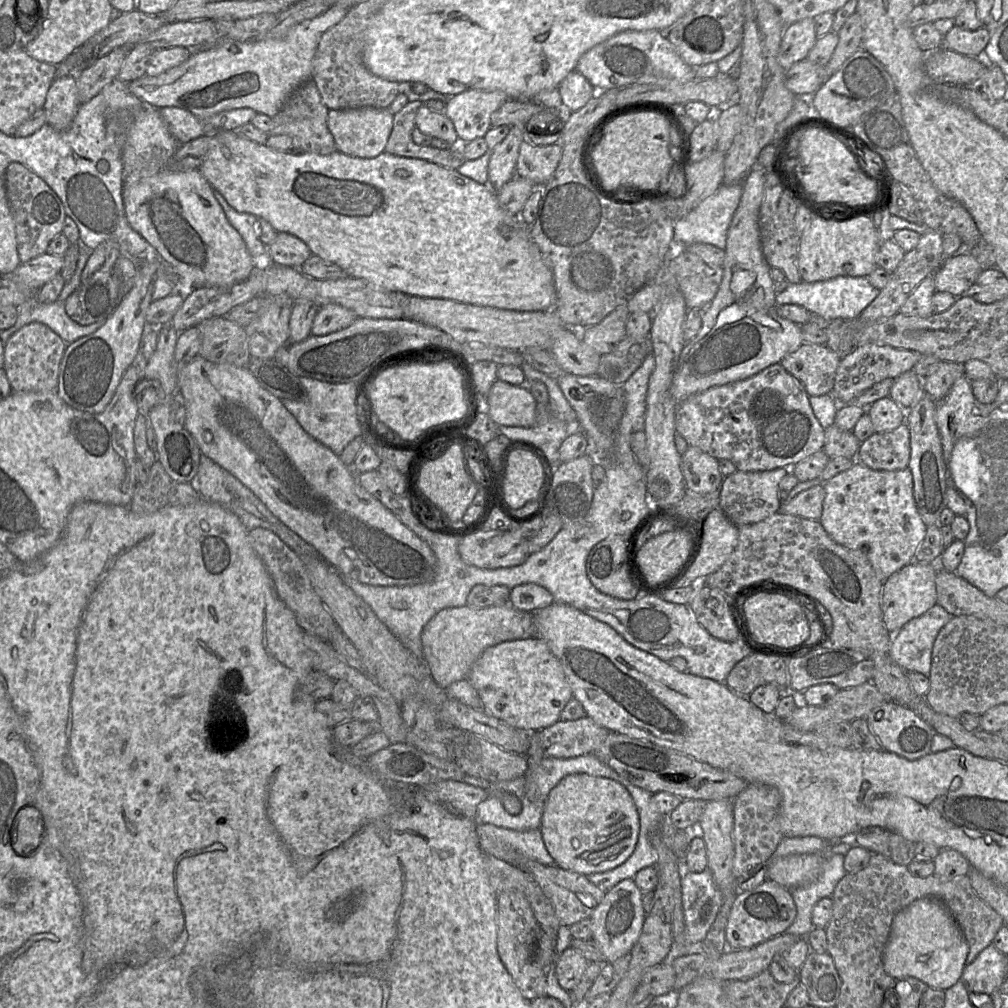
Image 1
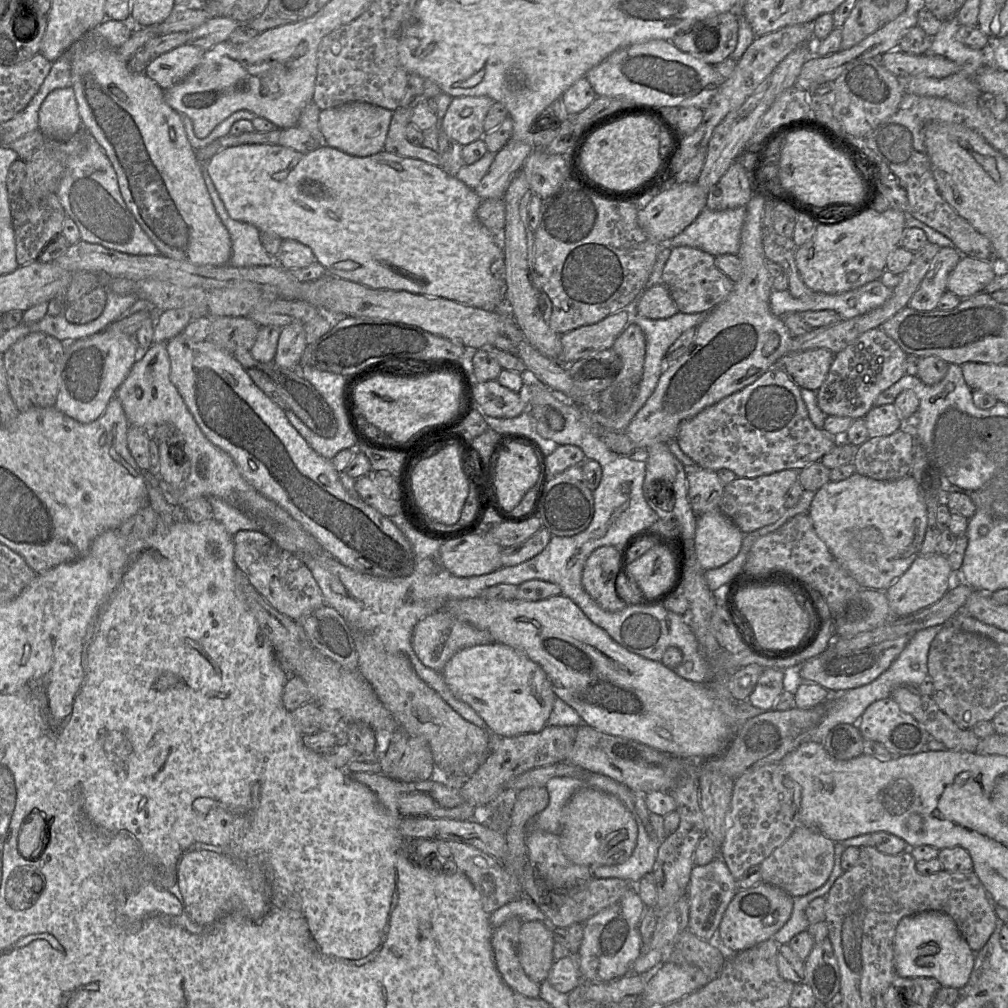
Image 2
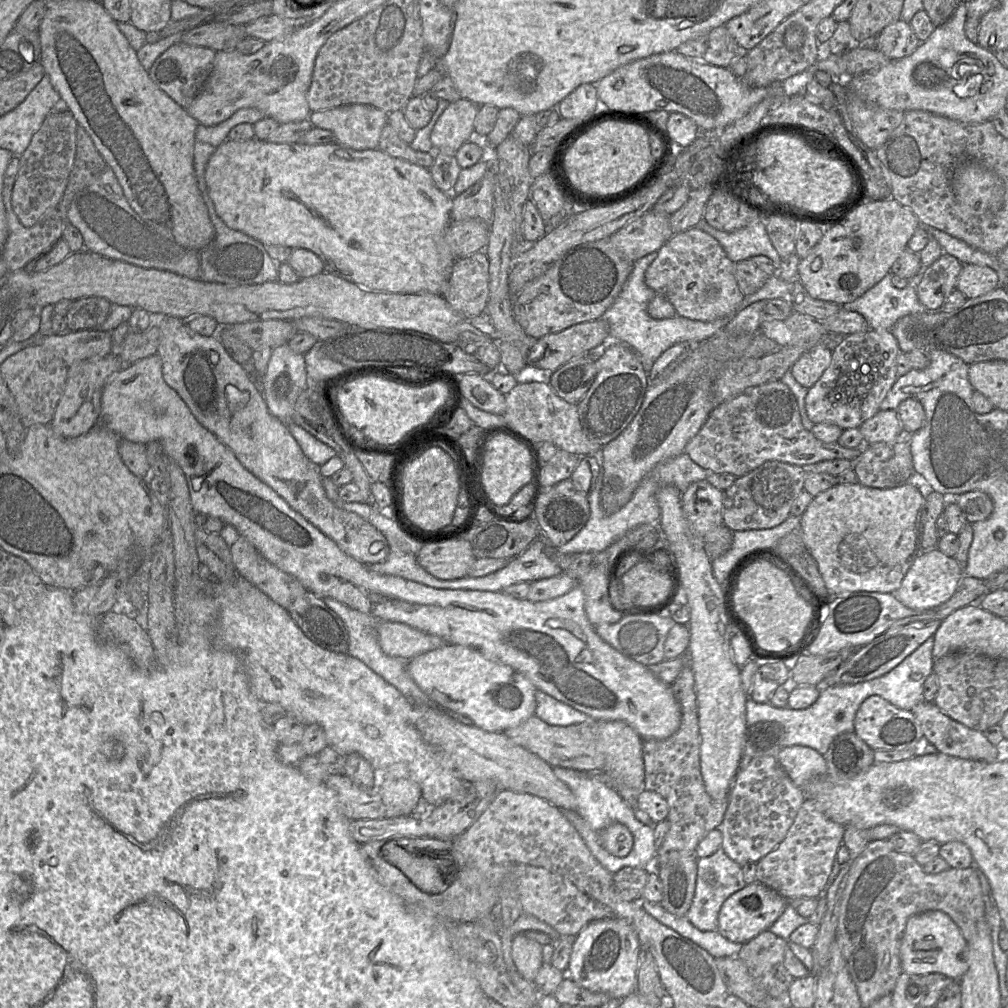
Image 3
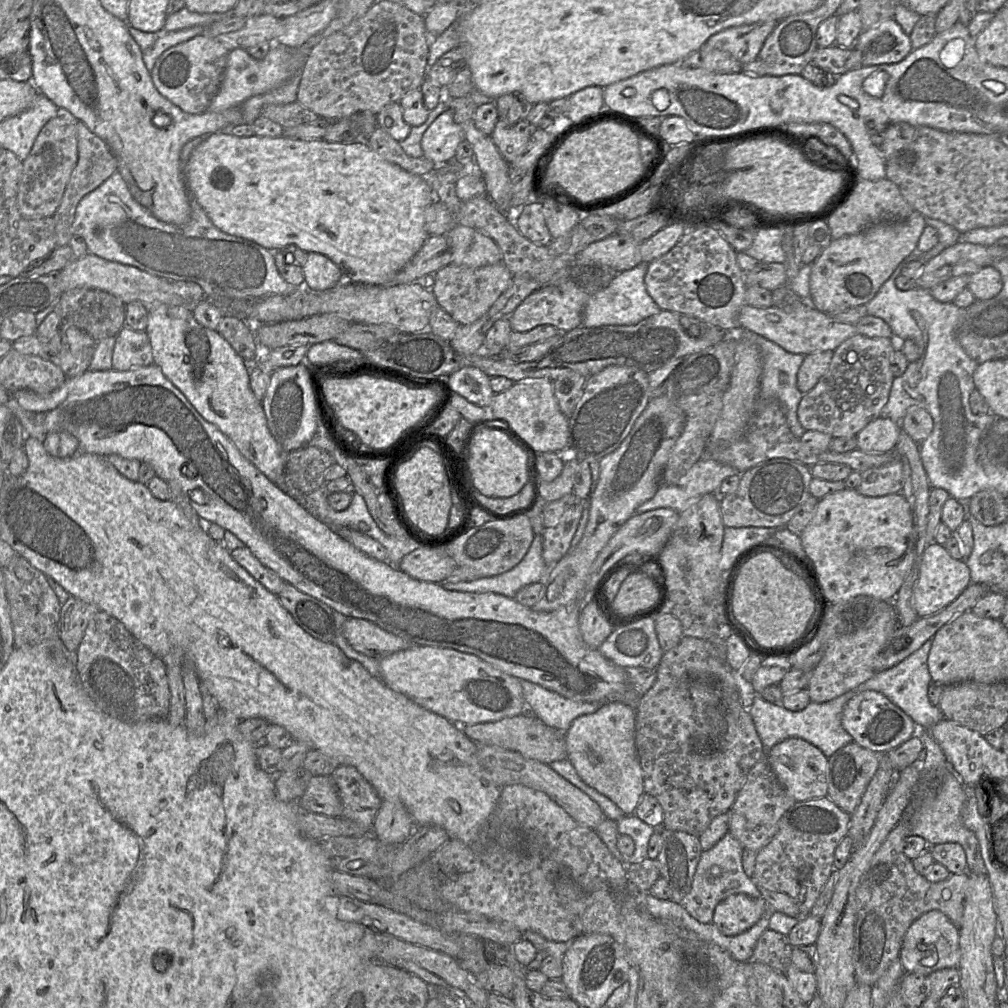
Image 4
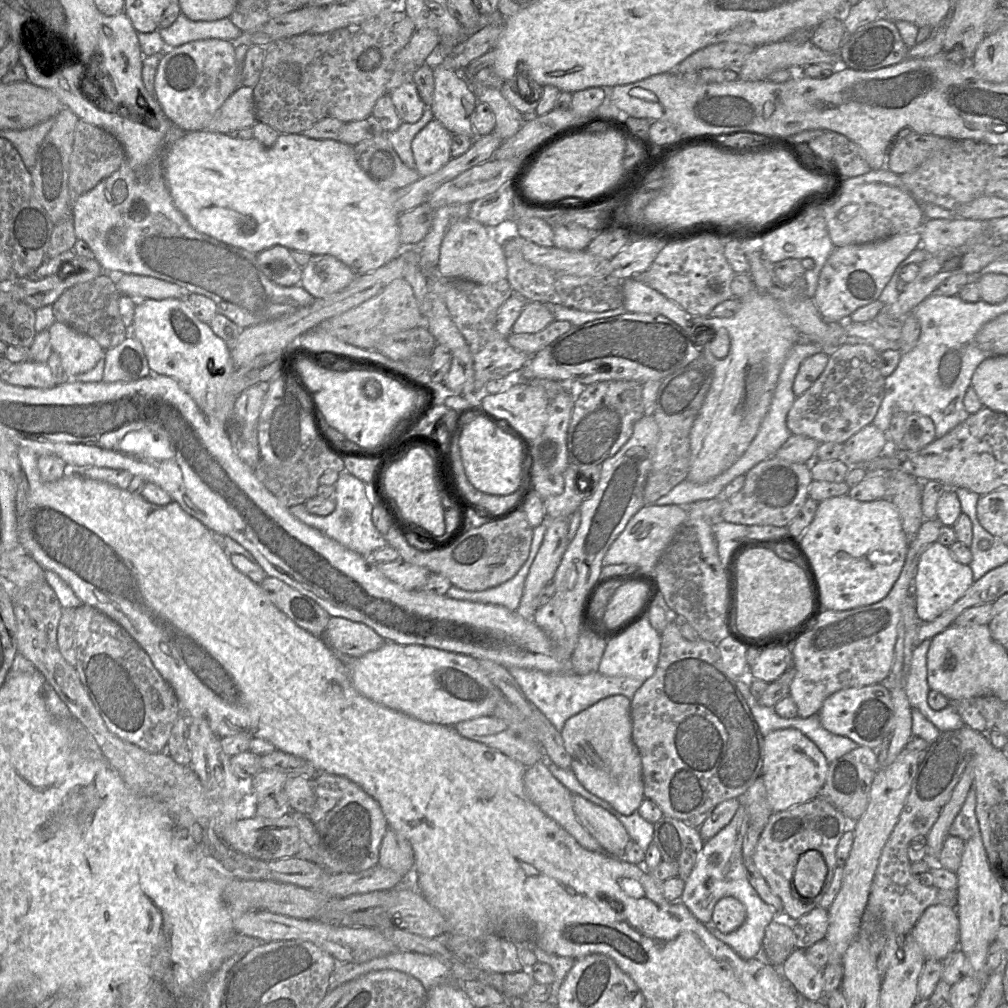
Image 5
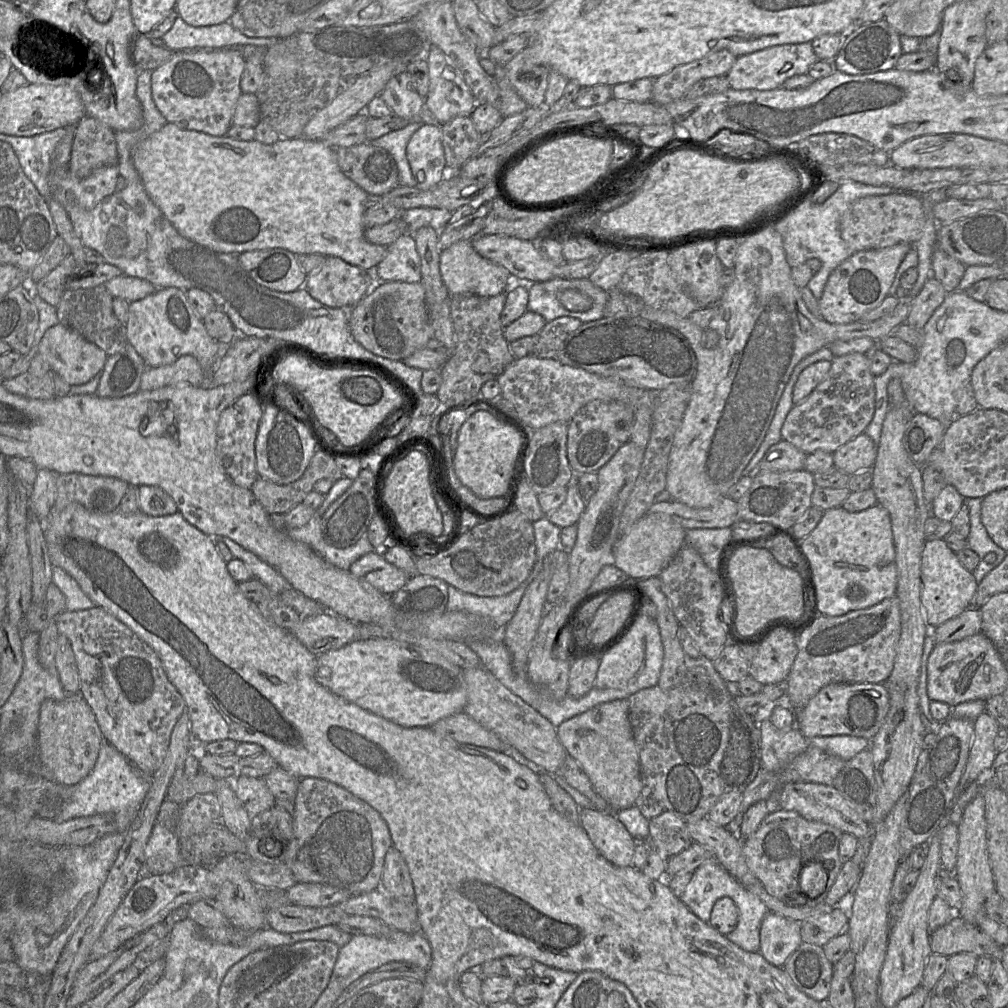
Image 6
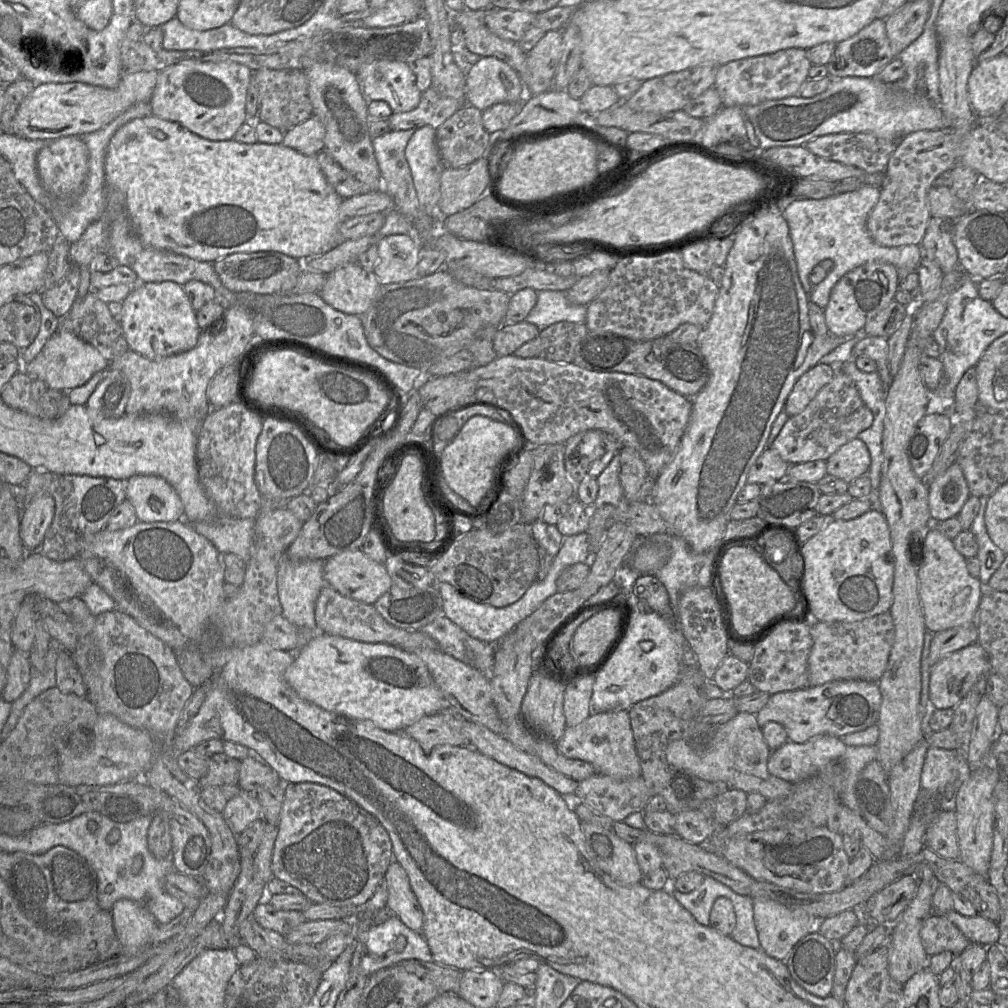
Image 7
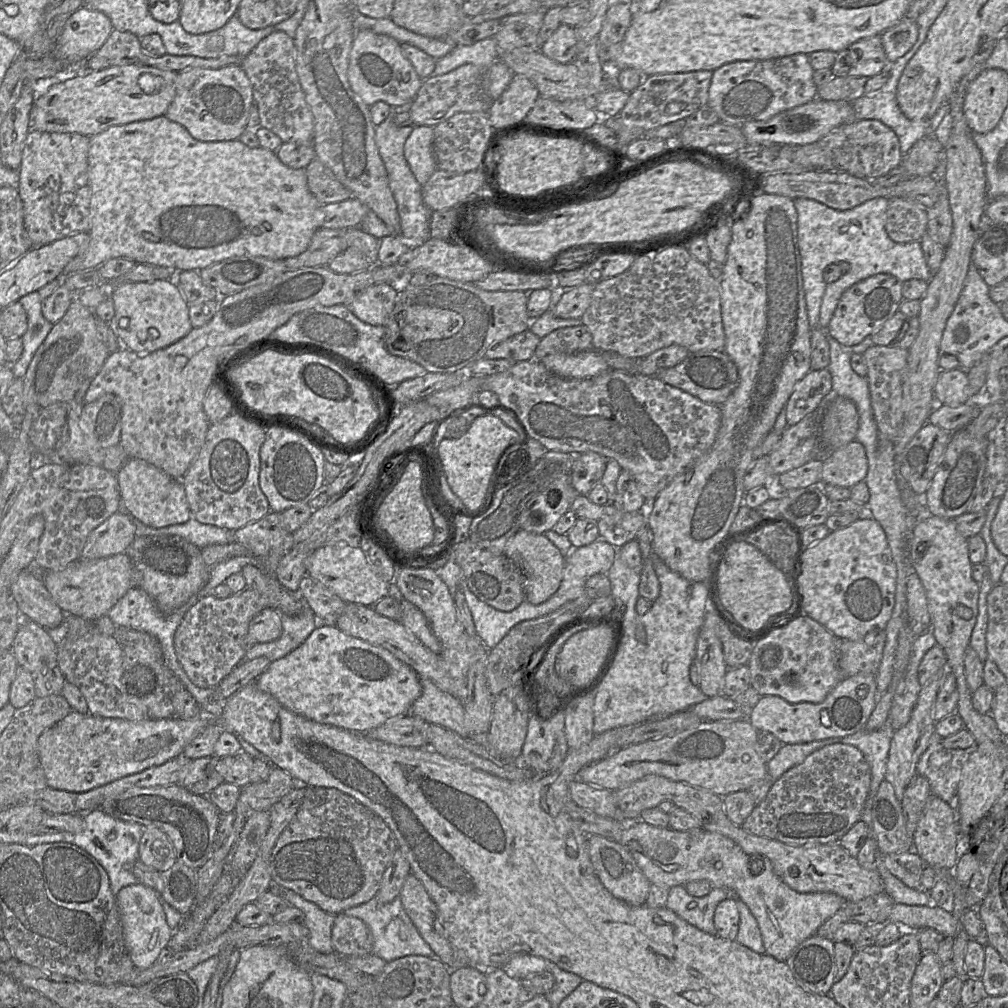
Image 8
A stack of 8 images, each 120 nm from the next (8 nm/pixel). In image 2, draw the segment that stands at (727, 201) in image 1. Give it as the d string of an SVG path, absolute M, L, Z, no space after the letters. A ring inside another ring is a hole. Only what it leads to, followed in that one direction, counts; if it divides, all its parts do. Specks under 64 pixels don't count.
M745 206L721 211L714 211L705 208L696 217L696 219L690 225L688 225L680 234L670 239L668 243L663 244L668 244L668 247L671 249L679 246L689 246L707 252L713 256L718 256L722 254L738 254L740 248L741 230L745 216L746 216Z

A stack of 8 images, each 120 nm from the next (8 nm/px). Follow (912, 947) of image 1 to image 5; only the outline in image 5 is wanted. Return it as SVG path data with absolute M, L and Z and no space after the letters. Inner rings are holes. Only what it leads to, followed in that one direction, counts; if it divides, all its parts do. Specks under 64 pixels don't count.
M942 904L929 906L910 931L926 960L943 961L958 949L959 921L956 909Z

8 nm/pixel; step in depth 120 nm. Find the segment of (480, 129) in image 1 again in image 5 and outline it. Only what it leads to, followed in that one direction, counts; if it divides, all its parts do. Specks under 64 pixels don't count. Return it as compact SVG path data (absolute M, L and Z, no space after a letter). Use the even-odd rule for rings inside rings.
M436 119L414 137L411 149L421 177L437 172L452 158L451 137L452 134Z

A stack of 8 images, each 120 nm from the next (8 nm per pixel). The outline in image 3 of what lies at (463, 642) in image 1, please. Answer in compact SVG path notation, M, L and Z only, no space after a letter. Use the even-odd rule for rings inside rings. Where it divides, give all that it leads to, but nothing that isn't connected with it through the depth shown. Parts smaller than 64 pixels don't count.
M380 622L377 626L377 638L386 655L405 659L412 659L446 644L438 636L394 622Z

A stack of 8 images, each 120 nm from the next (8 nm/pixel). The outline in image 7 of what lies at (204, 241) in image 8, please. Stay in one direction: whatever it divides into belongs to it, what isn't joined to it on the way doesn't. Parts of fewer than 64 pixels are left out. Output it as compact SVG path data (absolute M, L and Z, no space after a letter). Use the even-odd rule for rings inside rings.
M154 115L133 119L123 125L111 138L105 156L105 179L107 186L106 210L99 219L92 222L82 236L69 245L69 260L73 266L88 266L99 253L108 253L110 227L112 220L120 213L129 219L133 232L143 246L159 250L167 250L195 260L214 263L233 253L278 252L295 259L314 258L325 254L344 242L339 232L343 222L339 215L342 198L329 185L322 173L316 155L306 156L282 144L265 144L256 142L246 144L234 139L214 141L200 137L187 128L170 120Z

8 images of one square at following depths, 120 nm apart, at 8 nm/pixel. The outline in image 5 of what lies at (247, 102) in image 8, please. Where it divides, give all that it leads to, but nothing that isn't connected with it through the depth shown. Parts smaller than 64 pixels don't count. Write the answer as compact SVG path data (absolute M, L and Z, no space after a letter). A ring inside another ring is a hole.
M204 39L186 43L164 55L159 62L154 87L156 99L170 121L186 132L204 130L217 110L241 84L241 67L235 57L234 43L222 39Z

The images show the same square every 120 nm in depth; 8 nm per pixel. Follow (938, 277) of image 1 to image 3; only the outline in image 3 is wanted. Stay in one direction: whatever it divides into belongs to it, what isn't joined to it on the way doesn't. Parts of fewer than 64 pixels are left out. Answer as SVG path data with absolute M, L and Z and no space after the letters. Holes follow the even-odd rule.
M962 264L956 288L966 298L985 295L999 286L999 277L995 270L988 266Z

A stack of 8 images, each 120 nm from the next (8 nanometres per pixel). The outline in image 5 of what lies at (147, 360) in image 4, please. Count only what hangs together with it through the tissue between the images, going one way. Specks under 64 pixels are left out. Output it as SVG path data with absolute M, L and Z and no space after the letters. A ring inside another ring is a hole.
M128 336L118 346L105 351L104 383L132 382L151 374L142 344Z

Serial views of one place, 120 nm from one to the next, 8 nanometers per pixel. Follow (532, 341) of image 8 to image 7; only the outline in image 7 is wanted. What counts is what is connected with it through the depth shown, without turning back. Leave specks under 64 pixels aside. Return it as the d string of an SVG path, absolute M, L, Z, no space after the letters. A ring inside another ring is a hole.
M526 320L515 324L503 323L494 337L493 349L498 357L512 355L520 346L534 339L539 333L539 328Z

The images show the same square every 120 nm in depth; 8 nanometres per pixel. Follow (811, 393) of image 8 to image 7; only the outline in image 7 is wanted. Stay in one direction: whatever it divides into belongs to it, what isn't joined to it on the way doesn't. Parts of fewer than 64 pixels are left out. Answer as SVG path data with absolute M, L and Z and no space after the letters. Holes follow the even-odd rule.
M817 364L807 370L794 384L784 410L789 417L802 412L819 390L834 377L834 369L828 364Z

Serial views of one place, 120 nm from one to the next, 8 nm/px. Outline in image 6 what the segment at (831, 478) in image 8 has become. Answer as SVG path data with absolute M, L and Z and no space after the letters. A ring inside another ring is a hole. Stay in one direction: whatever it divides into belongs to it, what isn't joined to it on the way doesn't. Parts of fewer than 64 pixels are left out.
M863 432L833 453L833 465L850 476L871 470L876 461L877 451L878 446Z

